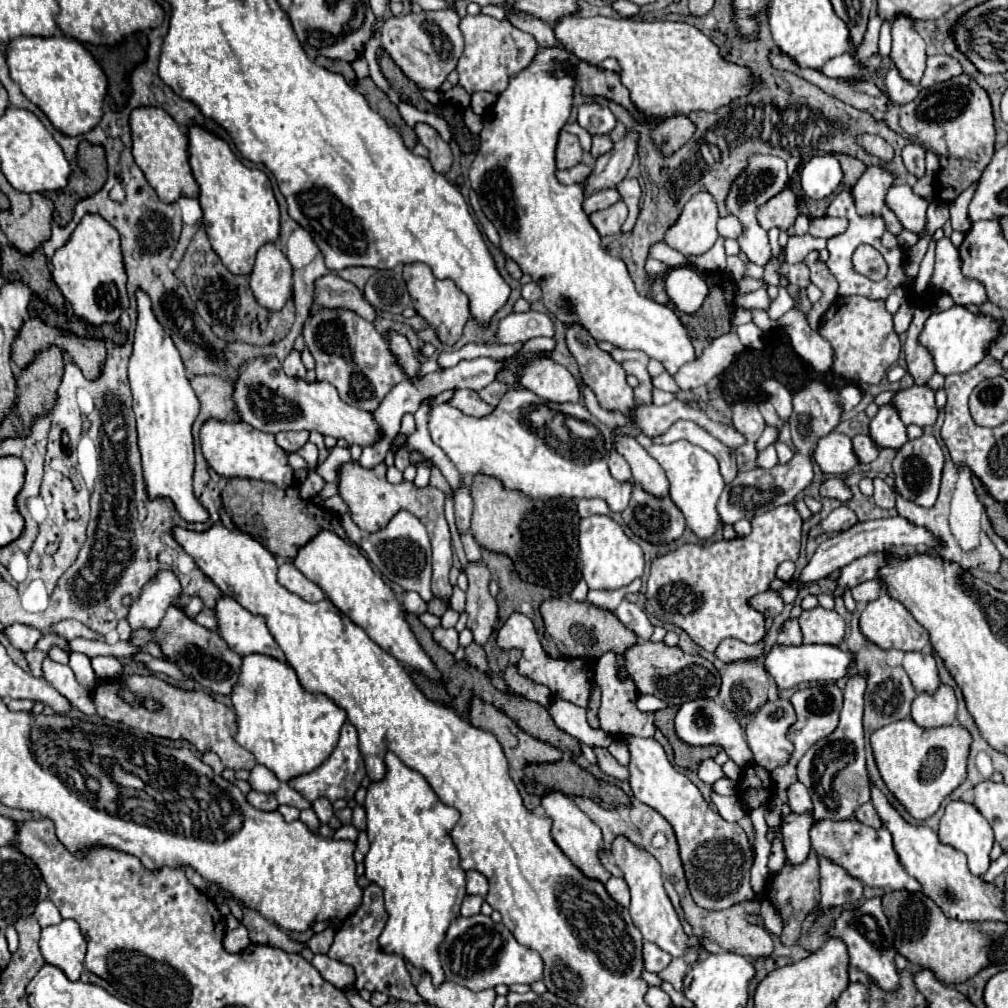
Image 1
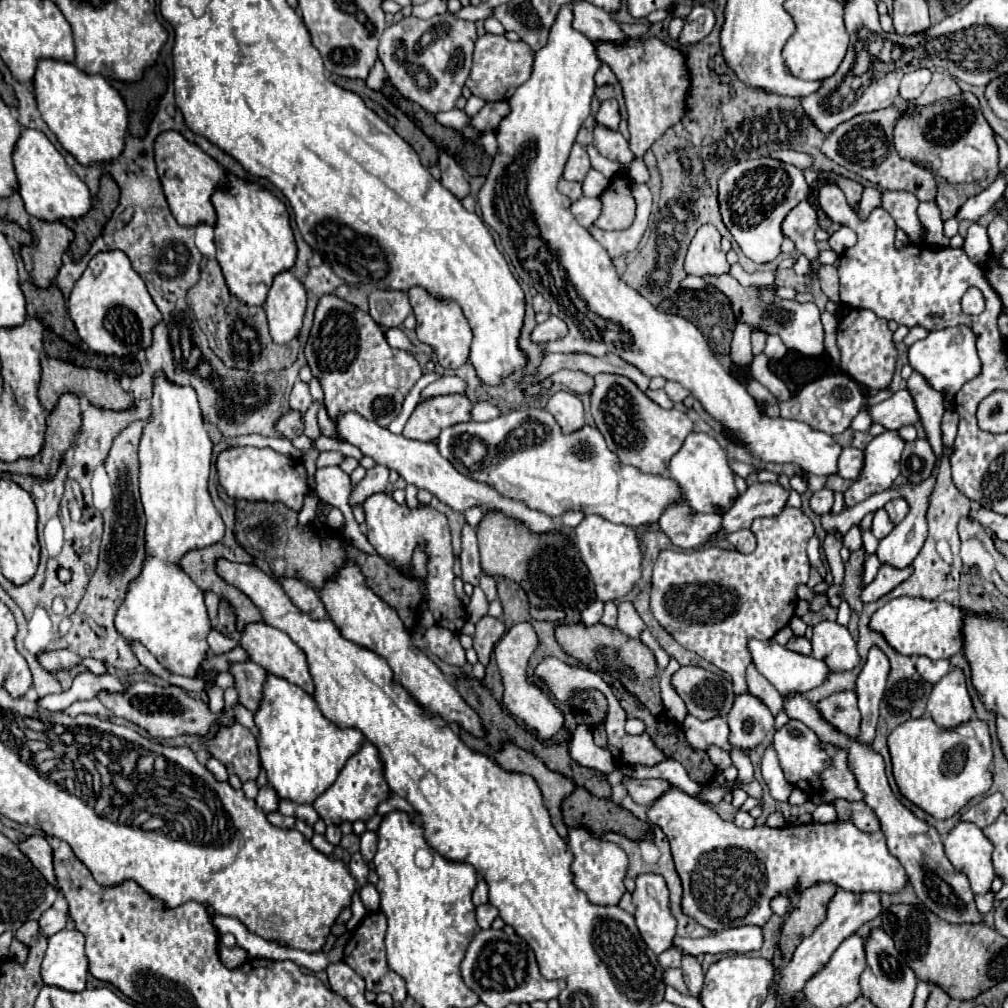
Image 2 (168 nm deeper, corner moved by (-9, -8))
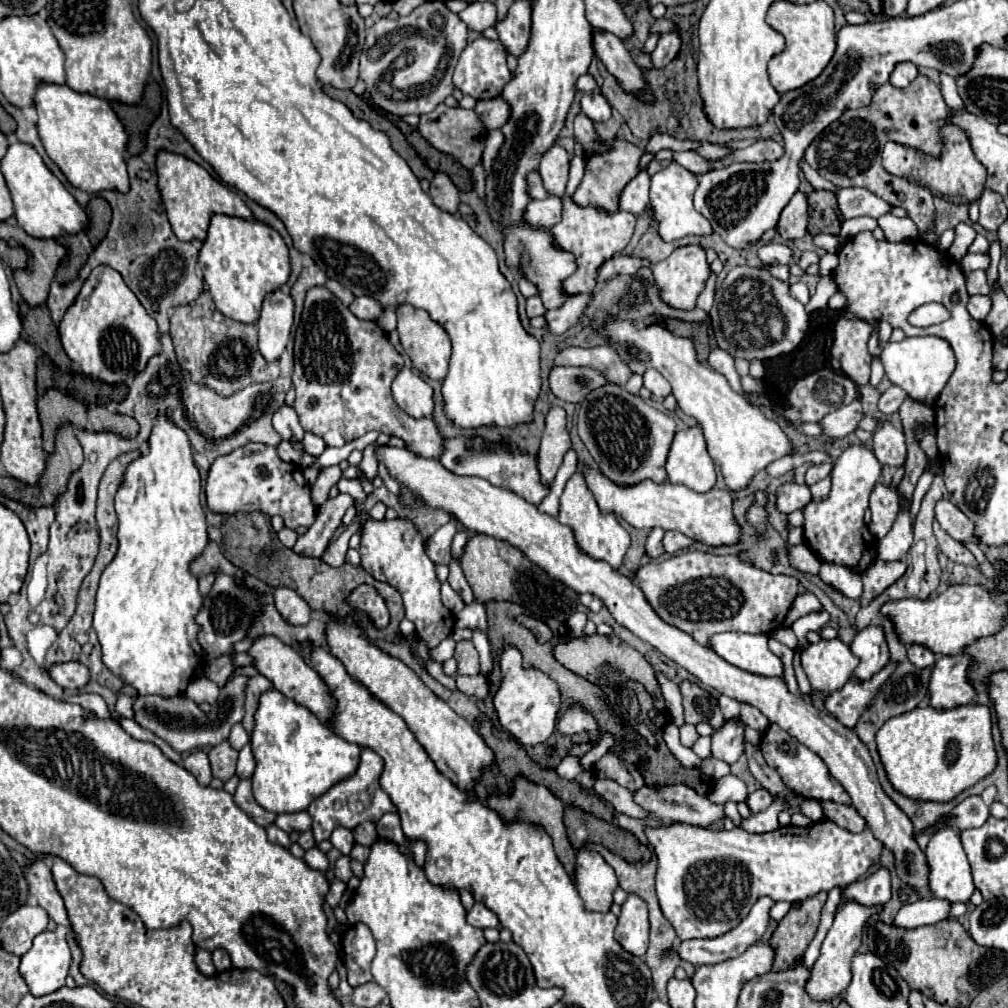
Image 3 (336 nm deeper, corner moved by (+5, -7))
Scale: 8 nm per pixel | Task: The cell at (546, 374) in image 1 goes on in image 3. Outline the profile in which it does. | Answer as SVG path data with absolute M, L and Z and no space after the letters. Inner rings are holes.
M551 408L547 414L547 424L539 450L539 476L545 486L553 484L561 460L569 448L571 448L571 440L565 428L565 410Z

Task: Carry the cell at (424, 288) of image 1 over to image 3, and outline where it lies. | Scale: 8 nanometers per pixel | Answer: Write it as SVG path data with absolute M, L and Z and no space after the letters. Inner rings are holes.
M409 304L399 306L397 308L397 332L399 332L399 340L401 340L405 354L413 362L413 368L417 368L421 374L425 374L431 380L443 380L447 376L451 342L449 342L447 332L437 322L433 322L425 310L413 308Z

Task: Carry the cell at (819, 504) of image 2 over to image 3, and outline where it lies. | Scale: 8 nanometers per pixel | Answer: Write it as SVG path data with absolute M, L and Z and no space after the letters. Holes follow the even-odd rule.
M781 484L777 490L775 490L775 508L781 512L781 514L789 514L793 510L801 510L809 500L811 500L811 492L807 486L801 486L801 484Z

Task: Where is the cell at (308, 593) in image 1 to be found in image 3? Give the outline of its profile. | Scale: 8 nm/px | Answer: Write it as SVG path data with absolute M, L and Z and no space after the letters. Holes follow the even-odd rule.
M275 588L273 590L275 608L283 616L285 622L293 626L305 626L311 616L309 604L291 588Z

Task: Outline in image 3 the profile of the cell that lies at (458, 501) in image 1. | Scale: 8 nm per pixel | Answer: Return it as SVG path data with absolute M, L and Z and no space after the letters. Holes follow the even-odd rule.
M451 560L449 570L451 570L451 574L449 574L449 584L451 584L451 588L463 598L465 604L471 604L471 602L475 600L475 598L473 598L473 590L471 590L471 586L467 584L467 580L465 580L465 576L463 576L463 570L461 570L461 566L457 564L457 560Z

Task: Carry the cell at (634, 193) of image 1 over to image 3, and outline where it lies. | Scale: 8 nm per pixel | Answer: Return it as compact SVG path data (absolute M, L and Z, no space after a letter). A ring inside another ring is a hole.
M563 196L561 200L563 200L563 218L555 226L551 226L549 232L553 236L553 244L557 244L557 248L565 252L573 252L577 260L577 270L567 280L561 282L561 288L567 296L583 292L591 294L595 290L597 268L629 244L635 228L635 216L629 212L605 212L603 208L593 206L581 208L569 196Z

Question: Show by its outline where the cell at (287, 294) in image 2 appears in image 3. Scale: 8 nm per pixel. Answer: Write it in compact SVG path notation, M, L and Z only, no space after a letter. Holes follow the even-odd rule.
M281 290L269 294L261 308L259 326L259 352L267 362L281 358L293 324L293 300Z

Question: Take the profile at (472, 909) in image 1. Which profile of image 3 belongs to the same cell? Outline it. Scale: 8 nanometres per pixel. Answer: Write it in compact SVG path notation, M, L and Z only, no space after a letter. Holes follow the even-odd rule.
M477 902L471 908L471 912L467 912L467 922L471 926L475 926L475 928L481 928L481 930L485 930L485 928L497 928L499 926L499 918L489 908L485 908L481 902Z

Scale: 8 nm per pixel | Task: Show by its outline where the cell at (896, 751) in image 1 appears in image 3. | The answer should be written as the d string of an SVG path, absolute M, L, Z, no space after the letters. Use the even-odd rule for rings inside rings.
M925 704L913 712L889 718L877 732L877 750L891 784L913 800L949 802L965 788L989 776L997 766L991 710L983 704L949 710L937 710Z

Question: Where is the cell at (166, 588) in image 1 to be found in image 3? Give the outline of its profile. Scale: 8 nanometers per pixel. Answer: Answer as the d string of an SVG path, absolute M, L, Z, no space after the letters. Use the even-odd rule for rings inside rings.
M157 416L149 438L149 454L129 464L125 482L115 496L119 552L101 574L93 618L93 628L103 652L103 664L127 686L135 688L139 696L181 696L185 694L189 682L197 678L195 670L203 666L203 650L197 642L199 624L195 622L195 616L203 604L203 596L199 592L197 576L193 576L189 570L189 564L203 554L209 542L199 494L201 480L193 462L193 450L189 446L187 434L167 416Z

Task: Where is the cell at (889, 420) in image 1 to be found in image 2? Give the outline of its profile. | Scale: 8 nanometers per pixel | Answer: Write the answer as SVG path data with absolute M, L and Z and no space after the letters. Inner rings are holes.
M883 431L873 437L865 449L865 467L861 477L845 491L845 505L857 505L859 501L881 493L893 485L899 477L899 459L903 453L905 441L899 437L899 431Z

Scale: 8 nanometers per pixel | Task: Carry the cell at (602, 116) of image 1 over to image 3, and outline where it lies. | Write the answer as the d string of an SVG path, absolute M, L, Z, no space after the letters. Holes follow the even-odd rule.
M593 90L581 98L581 112L593 122L605 122L611 118L611 106L599 90Z

